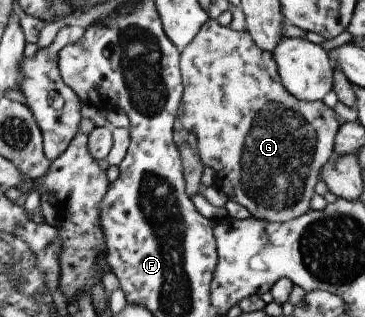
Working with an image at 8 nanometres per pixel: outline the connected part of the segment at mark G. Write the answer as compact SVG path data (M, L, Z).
M215 19L208 20L208 23L205 23L202 26L202 29L198 32L198 35L194 38L194 41L184 49L183 52L181 52L181 69L183 72L183 82L185 85L185 94L183 95L183 104L184 104L184 112L183 115L180 116L180 122L184 126L184 129L192 130L198 139L197 142L197 152L200 154L201 160L203 161L204 165L213 170L214 173L214 184L218 186L222 191L226 192L226 195L229 197L230 200L239 203L240 205L244 206L248 211L250 211L251 215L255 218L266 220L269 222L287 222L290 220L293 220L294 218L300 217L301 215L304 215L305 213L308 213L308 202L310 201L310 197L314 194L313 187L316 185L316 181L319 180L319 171L321 170L321 167L329 161L330 157L333 155L333 141L335 133L339 129L339 124L334 118L334 111L332 108L329 108L324 105L322 101L306 101L301 100L300 98L297 98L295 95L292 95L289 91L287 86L283 84L283 78L279 74L279 65L276 63L275 60L275 54L264 51L254 39L253 35L248 31L242 31L237 32L232 29L229 29L228 27L224 27L223 25L220 25L220 22Z

